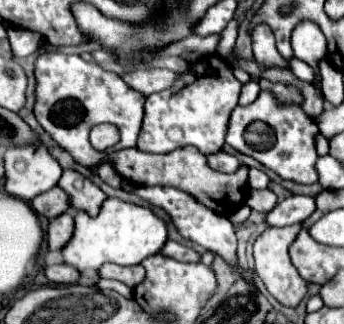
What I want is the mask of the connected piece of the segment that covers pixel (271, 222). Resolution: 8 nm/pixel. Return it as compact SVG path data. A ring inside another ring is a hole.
M292 194L286 200L278 202L276 208L272 208L266 214L266 224L268 226L288 226L288 224L304 222L314 210L316 210L316 204L312 196Z

